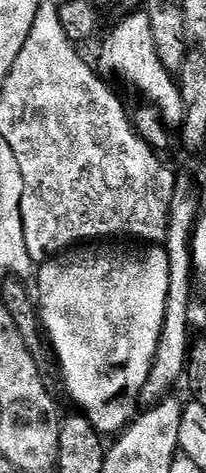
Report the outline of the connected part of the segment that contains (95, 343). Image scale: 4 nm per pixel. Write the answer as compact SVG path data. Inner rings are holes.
M80 244L47 259L38 267L38 317L45 338L55 349L63 386L79 405L78 413L87 418L100 435L118 436L136 417L137 403L145 388L158 351L169 293L169 256L162 245L151 244L134 250L131 244Z

